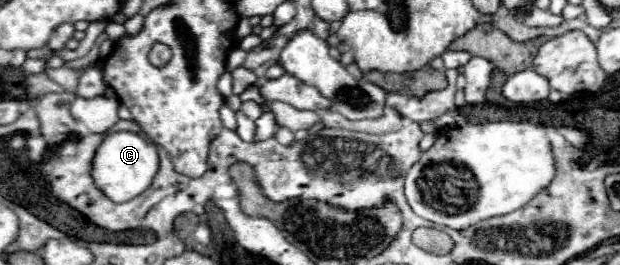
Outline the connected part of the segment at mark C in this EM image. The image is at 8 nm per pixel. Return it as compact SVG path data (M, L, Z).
M129 131L109 133L105 141L99 145L93 159L93 179L97 187L115 203L125 203L141 195L151 185L157 171L159 171L159 155L155 143Z

